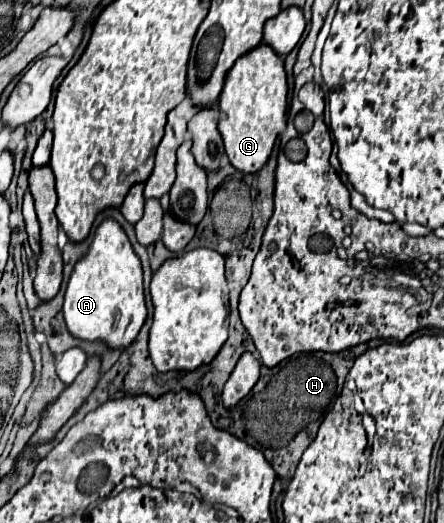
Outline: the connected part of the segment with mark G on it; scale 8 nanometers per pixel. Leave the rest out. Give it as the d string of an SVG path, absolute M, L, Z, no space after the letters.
M262 43L234 63L220 95L218 131L224 139L228 159L238 171L258 173L268 163L276 137L286 127L286 111L288 111L288 83L284 59Z

